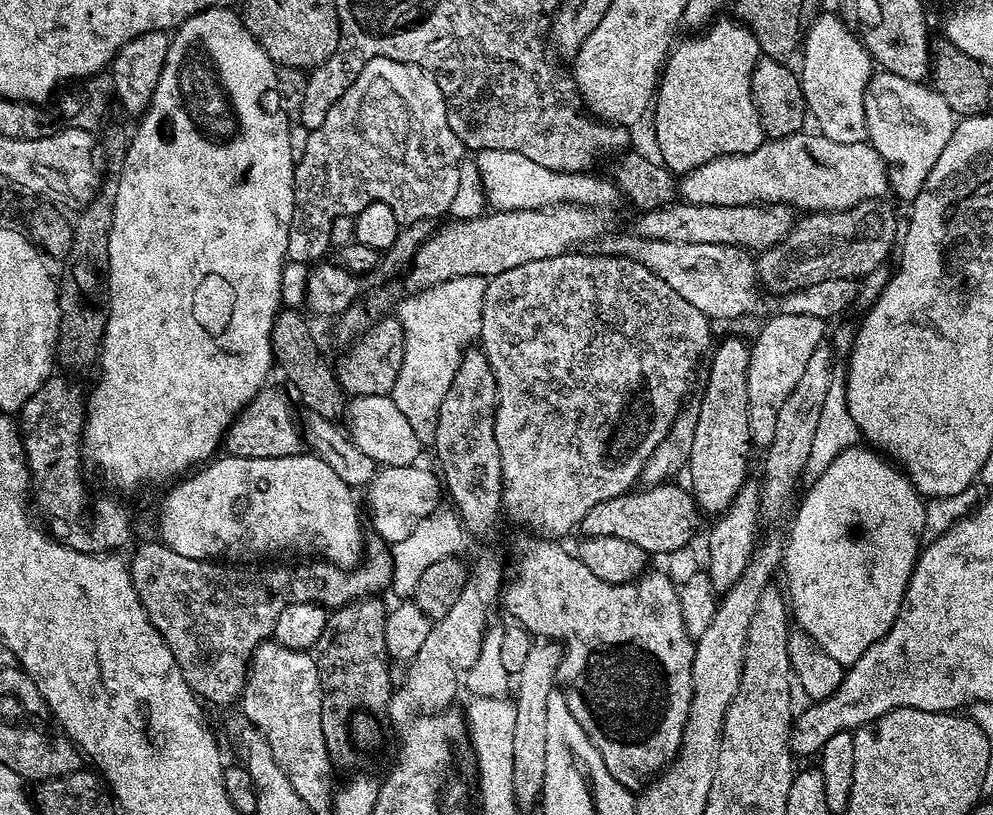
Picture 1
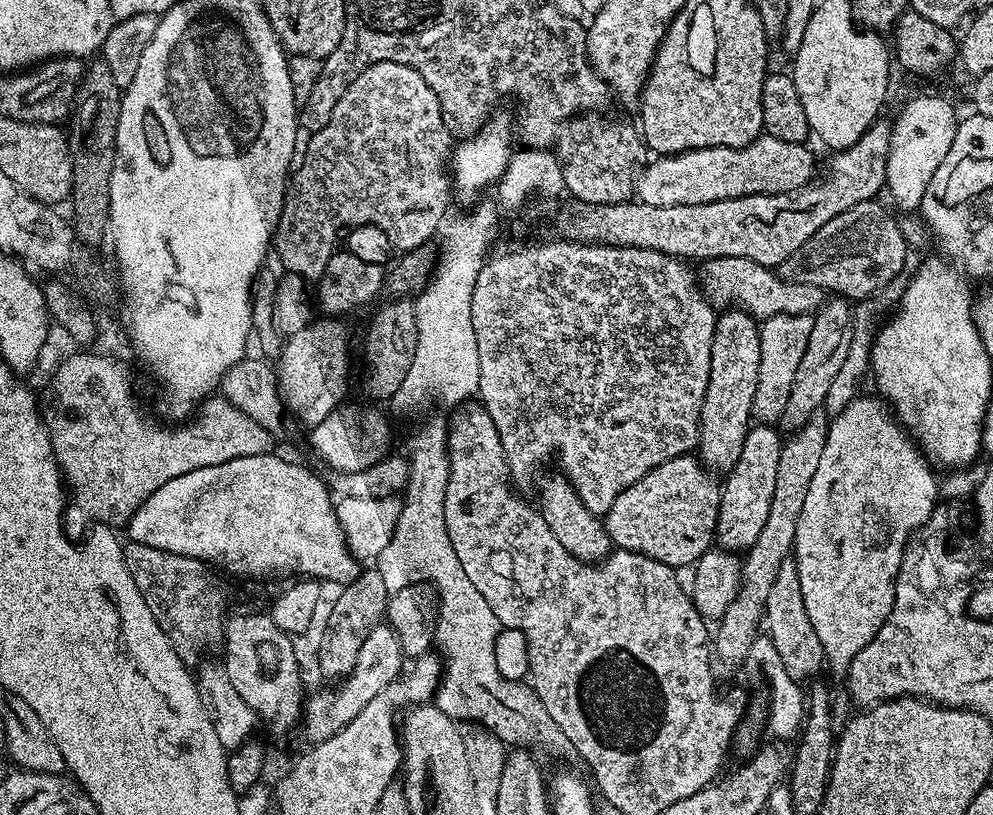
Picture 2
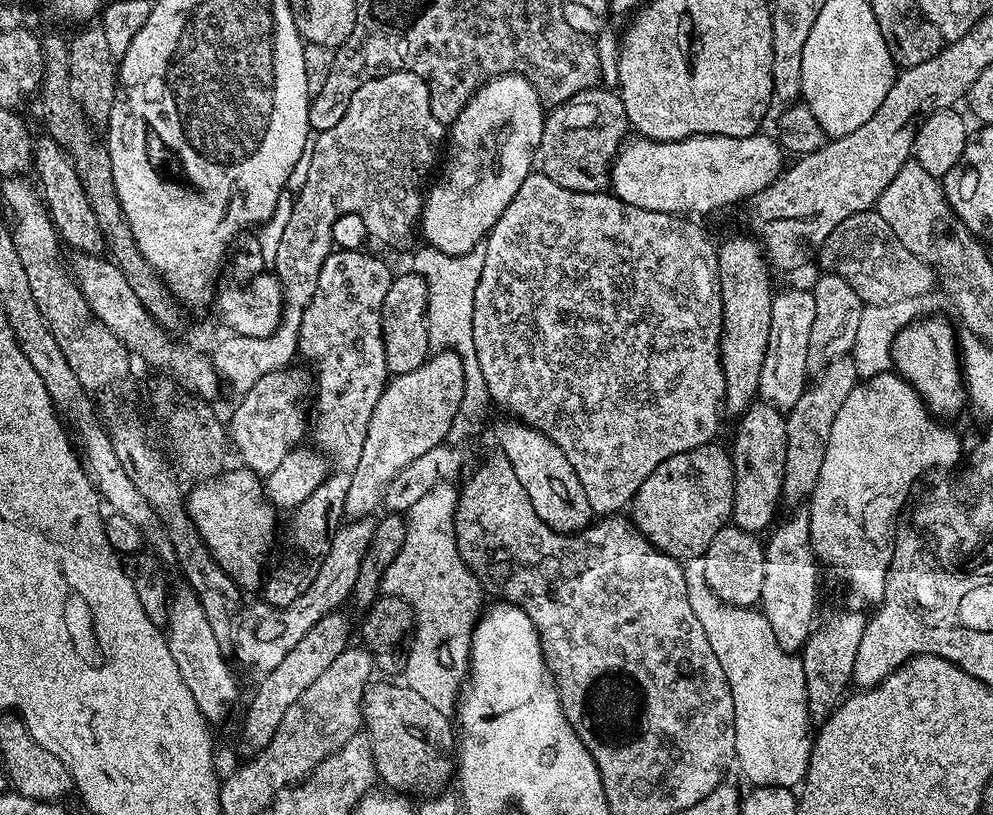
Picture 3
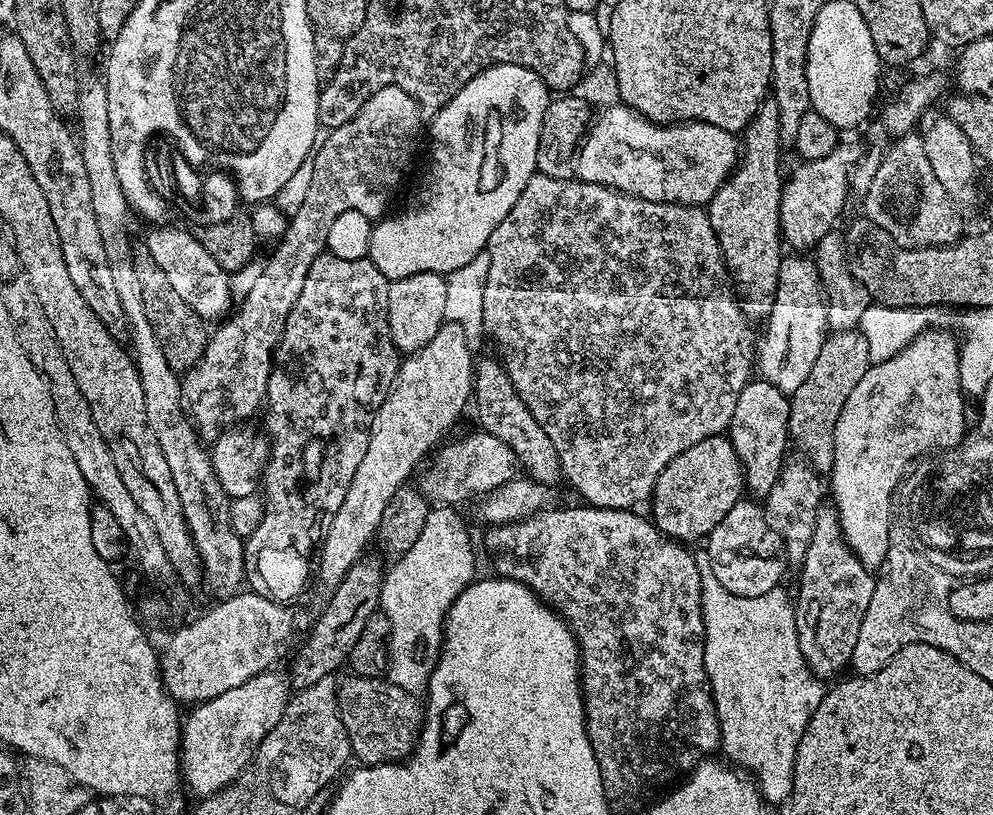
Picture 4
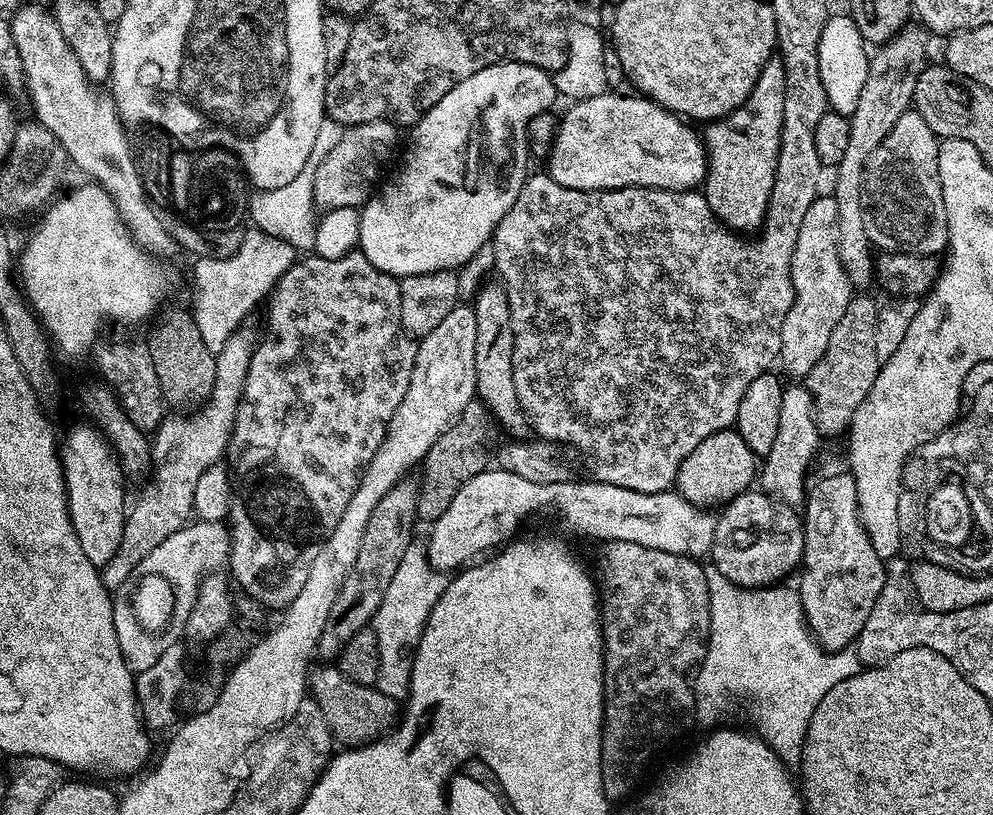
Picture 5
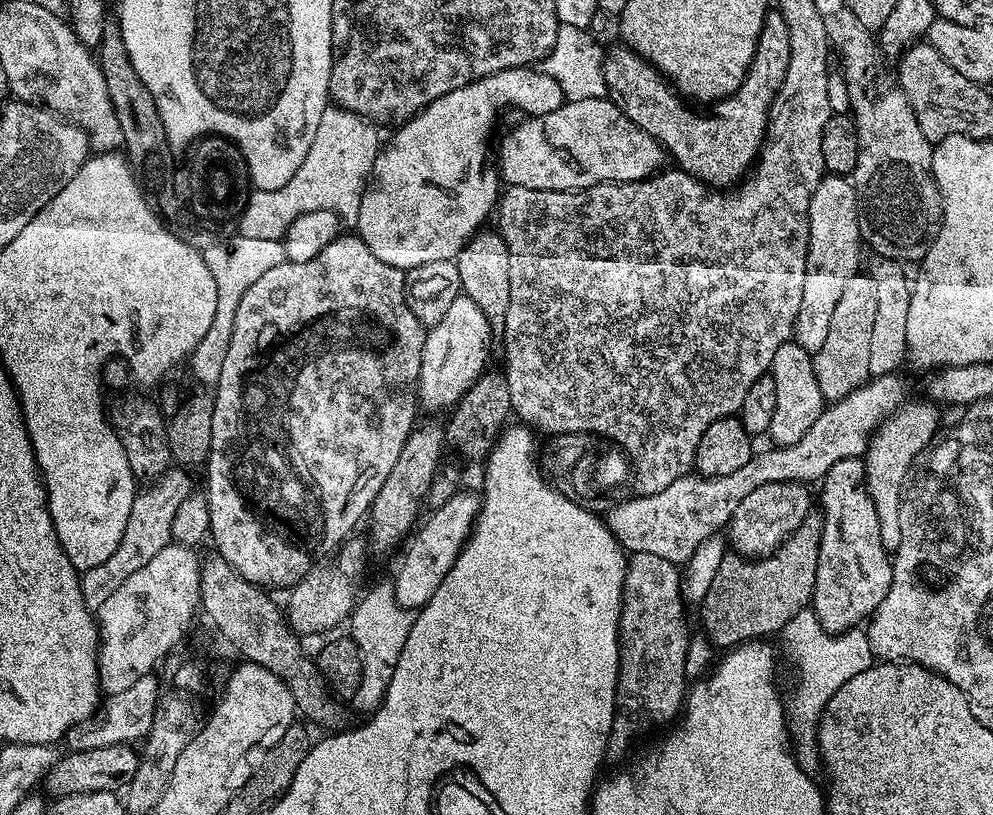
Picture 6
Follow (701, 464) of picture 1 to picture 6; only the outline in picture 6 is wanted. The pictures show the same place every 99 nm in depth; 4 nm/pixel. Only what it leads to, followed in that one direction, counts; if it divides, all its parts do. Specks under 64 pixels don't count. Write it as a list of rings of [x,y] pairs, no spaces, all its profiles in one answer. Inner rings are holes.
[[[770,10],[766,14],[764,19],[764,29],[758,40],[758,46],[754,52],[754,59],[750,70],[746,74],[746,78],[742,82],[742,86],[734,94],[730,94],[724,100],[718,100],[709,103],[707,106],[699,112],[699,107],[693,106],[691,103],[685,102],[677,93],[674,91],[671,84],[665,82],[660,73],[656,71],[656,67],[649,64],[648,61],[642,59],[637,52],[627,46],[619,46],[620,48],[608,48],[604,53],[604,81],[608,87],[607,99],[614,102],[614,106],[618,106],[618,110],[622,110],[622,114],[626,114],[626,118],[630,118],[630,122],[634,122],[636,126],[642,130],[646,130],[646,134],[650,134],[659,144],[663,144],[664,151],[669,157],[672,156],[677,160],[679,171],[688,172],[696,180],[701,180],[703,184],[707,184],[716,190],[728,190],[733,186],[741,183],[747,177],[748,173],[752,171],[759,155],[760,148],[764,144],[764,135],[768,133],[768,115],[772,110],[772,103],[774,98],[778,94],[778,90],[782,86],[782,82],[786,78],[786,66],[790,66],[790,30],[786,30],[786,18],[782,18],[782,14],[778,10]]]

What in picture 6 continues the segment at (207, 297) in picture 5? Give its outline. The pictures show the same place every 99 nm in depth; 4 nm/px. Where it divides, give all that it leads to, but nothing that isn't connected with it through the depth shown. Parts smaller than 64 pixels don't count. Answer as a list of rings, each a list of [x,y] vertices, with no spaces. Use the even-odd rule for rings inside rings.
[[[236,234],[234,238],[220,242],[215,241],[208,248],[203,249],[204,261],[213,275],[218,286],[217,309],[211,326],[206,330],[202,342],[195,347],[189,359],[188,366],[192,368],[193,376],[206,388],[214,388],[221,377],[223,361],[230,348],[230,339],[233,338],[234,318],[237,314],[239,302],[246,290],[258,282],[267,271],[272,270],[287,261],[287,252],[283,241],[264,238],[246,238]]]

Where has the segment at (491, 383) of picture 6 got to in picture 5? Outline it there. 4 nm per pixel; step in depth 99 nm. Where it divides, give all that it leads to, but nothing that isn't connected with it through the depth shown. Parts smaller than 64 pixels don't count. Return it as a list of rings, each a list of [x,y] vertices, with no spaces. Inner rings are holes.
[[[473,398],[466,406],[466,410],[462,410],[462,414],[458,414],[458,418],[454,418],[450,427],[441,434],[438,442],[430,446],[430,450],[419,465],[420,476],[418,475],[416,493],[417,521],[431,522],[446,514],[446,506],[450,506],[454,494],[458,494],[458,490],[462,490],[462,486],[470,482],[470,478],[474,478],[489,467],[498,444],[496,432],[498,433],[498,425],[490,410],[481,400]]]

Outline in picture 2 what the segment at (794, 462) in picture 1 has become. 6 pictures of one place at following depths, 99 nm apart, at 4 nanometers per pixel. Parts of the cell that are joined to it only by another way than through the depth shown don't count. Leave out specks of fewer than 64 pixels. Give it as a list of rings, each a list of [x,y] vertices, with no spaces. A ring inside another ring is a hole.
[[[828,298],[812,316],[810,342],[806,342],[802,362],[798,362],[798,371],[790,386],[790,398],[786,398],[786,410],[779,423],[785,433],[791,434],[797,428],[806,426],[806,422],[824,408],[826,394],[830,394],[830,382],[834,382],[838,369],[844,365],[846,350],[850,350],[852,310],[853,305],[847,299]]]

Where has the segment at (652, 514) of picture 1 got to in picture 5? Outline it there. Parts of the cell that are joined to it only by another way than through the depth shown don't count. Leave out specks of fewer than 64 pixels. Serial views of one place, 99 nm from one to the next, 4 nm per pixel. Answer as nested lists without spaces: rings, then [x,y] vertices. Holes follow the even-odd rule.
[[[735,427],[724,428],[721,432],[710,434],[710,438],[702,438],[702,442],[698,442],[698,446],[694,446],[694,450],[690,454],[686,454],[686,462],[682,462],[682,466],[678,470],[674,488],[682,498],[686,498],[686,502],[691,504],[723,506],[728,501],[736,499],[738,494],[749,491],[757,476],[758,457],[756,453],[750,450],[750,446],[746,446],[746,442],[742,442],[742,434],[738,434]]]

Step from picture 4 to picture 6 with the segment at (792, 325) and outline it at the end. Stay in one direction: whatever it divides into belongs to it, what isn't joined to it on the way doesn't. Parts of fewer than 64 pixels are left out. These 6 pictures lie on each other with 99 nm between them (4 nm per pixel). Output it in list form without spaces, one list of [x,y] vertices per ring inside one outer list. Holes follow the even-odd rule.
[[[826,174],[818,182],[814,190],[814,198],[810,198],[810,242],[806,254],[806,283],[802,286],[802,306],[796,319],[794,333],[795,343],[803,346],[807,352],[815,354],[826,342],[826,333],[830,330],[830,317],[838,306],[838,298],[842,298],[842,290],[846,290],[846,282],[861,271],[860,268],[860,204],[856,201],[856,189],[849,177]]]

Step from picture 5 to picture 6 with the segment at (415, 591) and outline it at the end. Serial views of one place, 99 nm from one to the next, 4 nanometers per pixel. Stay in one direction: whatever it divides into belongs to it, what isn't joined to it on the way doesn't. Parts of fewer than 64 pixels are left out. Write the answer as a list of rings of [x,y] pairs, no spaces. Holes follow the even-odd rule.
[[[391,583],[376,584],[359,597],[352,609],[350,617],[350,635],[362,654],[362,678],[358,690],[350,697],[353,709],[371,714],[384,701],[386,690],[390,686],[390,678],[394,678],[394,670],[398,666],[398,658],[402,654],[402,646],[406,646],[406,638],[410,638],[410,626],[413,613],[396,602],[396,589]]]

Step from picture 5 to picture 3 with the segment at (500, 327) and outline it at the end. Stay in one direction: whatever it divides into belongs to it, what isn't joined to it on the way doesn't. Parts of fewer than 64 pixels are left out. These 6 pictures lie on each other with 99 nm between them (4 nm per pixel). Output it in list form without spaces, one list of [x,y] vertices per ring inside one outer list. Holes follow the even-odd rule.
[[[500,418],[496,424],[496,445],[505,458],[514,466],[514,474],[518,474],[518,482],[526,486],[526,494],[530,494],[530,506],[534,506],[534,514],[550,526],[555,532],[575,534],[583,532],[593,523],[594,513],[586,498],[586,490],[582,490],[580,474],[570,466],[570,458],[546,434],[532,428],[515,418]]]

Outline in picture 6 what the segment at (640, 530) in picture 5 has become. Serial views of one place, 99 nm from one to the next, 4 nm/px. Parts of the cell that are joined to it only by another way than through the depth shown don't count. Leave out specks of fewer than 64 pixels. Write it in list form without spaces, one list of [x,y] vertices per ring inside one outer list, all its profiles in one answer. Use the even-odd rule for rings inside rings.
[[[889,374],[887,376],[878,376],[869,379],[868,383],[863,384],[858,390],[852,392],[846,398],[829,403],[824,412],[810,426],[810,430],[801,438],[797,444],[787,446],[768,446],[765,452],[757,451],[739,470],[734,470],[734,474],[729,476],[702,476],[699,474],[689,474],[680,476],[666,490],[658,494],[633,495],[633,500],[621,499],[613,503],[612,507],[607,509],[606,523],[614,538],[629,553],[641,552],[642,554],[658,554],[658,558],[666,558],[666,562],[683,566],[706,542],[706,538],[717,535],[722,529],[725,529],[732,520],[734,510],[738,510],[738,502],[742,498],[749,496],[758,486],[770,486],[770,482],[784,482],[786,480],[799,480],[801,482],[823,481],[824,475],[830,470],[830,466],[835,466],[842,462],[842,458],[860,458],[868,451],[868,444],[872,440],[872,435],[876,429],[895,414],[906,403],[908,388],[904,385],[904,380],[900,374]],[[457,490],[441,508],[432,508],[430,512],[432,517],[415,529],[407,545],[408,553],[405,554],[404,561],[396,572],[396,580],[394,579],[396,602],[403,608],[409,610],[423,608],[426,602],[430,602],[434,590],[442,586],[446,574],[450,574],[450,566],[454,566],[458,554],[467,544],[468,537],[472,535],[472,527],[480,515],[481,503],[481,497],[477,493],[475,496],[472,492]]]

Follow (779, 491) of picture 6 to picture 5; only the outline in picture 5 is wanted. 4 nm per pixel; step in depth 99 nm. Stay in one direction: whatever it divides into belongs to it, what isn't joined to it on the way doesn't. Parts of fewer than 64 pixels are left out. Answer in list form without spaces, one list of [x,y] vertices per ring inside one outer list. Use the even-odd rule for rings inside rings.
[[[749,490],[723,505],[716,517],[711,563],[716,564],[729,582],[740,588],[760,589],[775,585],[783,581],[783,576],[804,559],[804,526],[801,517],[792,513],[795,511],[788,510],[779,520],[775,507],[777,505],[771,496],[760,490]]]

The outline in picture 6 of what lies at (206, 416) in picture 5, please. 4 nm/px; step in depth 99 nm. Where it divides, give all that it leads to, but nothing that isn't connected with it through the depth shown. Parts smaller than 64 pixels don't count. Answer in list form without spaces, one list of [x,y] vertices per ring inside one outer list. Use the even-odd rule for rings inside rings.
[[[172,466],[155,486],[149,487],[152,488],[149,492],[137,491],[134,506],[130,506],[130,518],[126,518],[126,530],[122,530],[122,542],[118,542],[118,550],[114,550],[114,554],[110,554],[102,566],[94,566],[81,575],[80,589],[88,608],[99,609],[130,574],[137,573],[154,554],[173,543],[174,514],[178,514],[178,506],[182,506],[182,502],[186,502],[186,498],[194,492],[192,480],[184,472],[187,471],[183,467]]]

